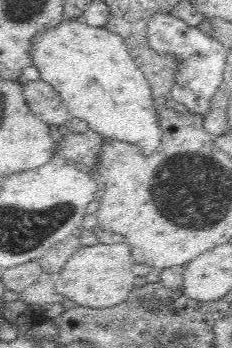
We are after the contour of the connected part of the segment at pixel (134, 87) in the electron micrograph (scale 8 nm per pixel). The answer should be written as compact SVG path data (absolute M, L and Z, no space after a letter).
M83 17L63 20L57 26L37 33L32 40L30 53L32 64L39 71L40 79L55 87L70 116L84 120L89 129L103 137L139 145L141 153L145 155L151 154L160 145L163 131L159 126L150 84L136 65L119 33L113 34L110 30L105 30L104 26L91 26Z

